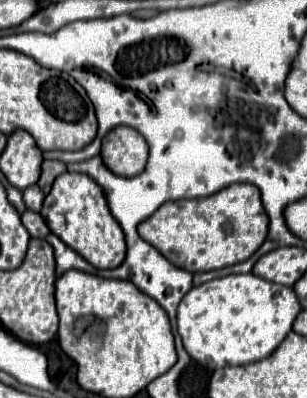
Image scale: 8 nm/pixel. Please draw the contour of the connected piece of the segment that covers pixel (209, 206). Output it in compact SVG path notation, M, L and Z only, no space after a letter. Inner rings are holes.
M233 184L219 194L213 194L209 198L201 198L197 202L185 200L185 202L167 202L163 204L153 216L149 216L145 222L139 224L139 236L153 244L171 264L187 270L187 272L209 272L223 266L245 262L249 256L255 254L255 250L265 242L267 230L269 230L269 218L261 202L261 192L253 184Z

